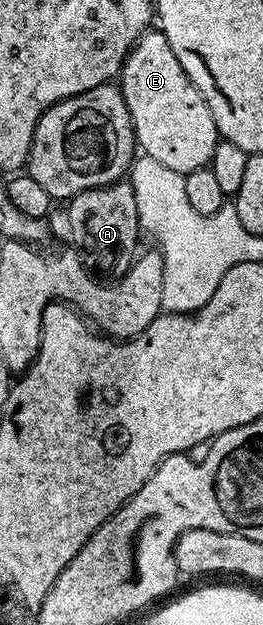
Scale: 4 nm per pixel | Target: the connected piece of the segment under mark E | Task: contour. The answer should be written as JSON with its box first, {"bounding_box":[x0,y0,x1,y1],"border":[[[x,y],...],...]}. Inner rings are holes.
{"bounding_box":[120,30,220,174],"border":[[[148,30],[134,43],[134,49],[122,63],[120,87],[134,123],[134,139],[145,155],[156,158],[156,162],[164,162],[164,166],[183,174],[209,165],[220,139],[212,110],[188,74],[184,74],[180,58],[172,54],[172,46],[168,46],[168,38],[160,30]]]}

